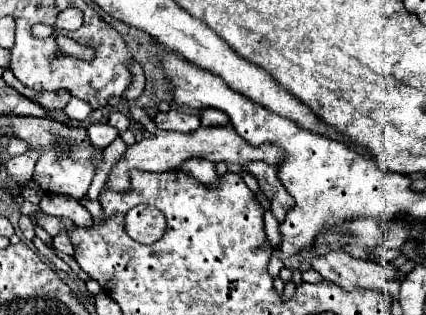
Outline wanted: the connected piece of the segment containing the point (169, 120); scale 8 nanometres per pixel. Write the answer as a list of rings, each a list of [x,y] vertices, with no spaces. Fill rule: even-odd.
[[[168,111],[168,113],[158,113],[154,117],[158,129],[166,131],[180,131],[180,133],[190,133],[200,127],[200,117],[190,115],[190,113],[180,113],[180,111]]]

